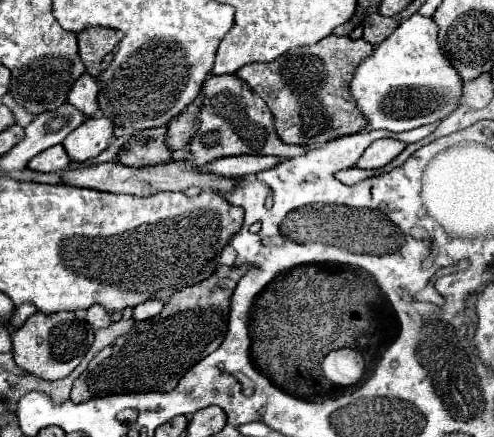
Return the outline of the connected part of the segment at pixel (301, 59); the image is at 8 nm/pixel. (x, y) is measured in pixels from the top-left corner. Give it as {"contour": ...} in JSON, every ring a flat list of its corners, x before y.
{"contour":[[327,36,313,46,293,48,287,54,279,56,275,62,247,64,241,70,237,70,235,76,245,80,249,84,249,88,265,100,265,104,269,106,269,110,273,114,275,132,279,134,279,138,285,144,317,148,335,138,341,138,347,134,357,134,367,126,367,120,363,120,363,116,359,116,359,110,355,108,355,104,351,104,351,94,347,92,347,80,351,80,351,72,355,70,355,64,359,64,359,60,367,58,371,52,373,52,373,46,369,42,365,42,363,38,351,40,349,36,345,36,345,38]]}

